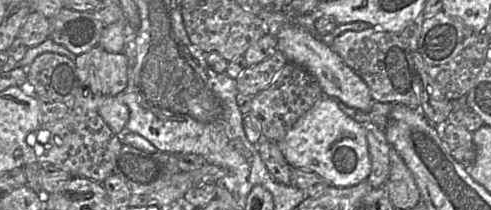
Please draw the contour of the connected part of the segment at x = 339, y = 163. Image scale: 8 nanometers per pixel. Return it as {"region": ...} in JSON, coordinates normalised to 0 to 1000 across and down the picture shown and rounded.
{"region":[[[656,462],[564,686],[591,795],[640,819],[684,890],[727,881],[745,857],[756,819],[749,686],[737,595],[705,548],[688,481],[672,462]]]}

